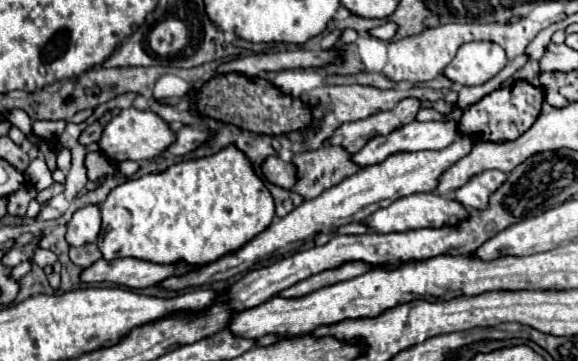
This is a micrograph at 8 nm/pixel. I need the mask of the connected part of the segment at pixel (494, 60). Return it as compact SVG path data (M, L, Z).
M467 43L459 49L455 61L445 67L443 75L459 85L485 85L507 65L507 55L495 43Z

